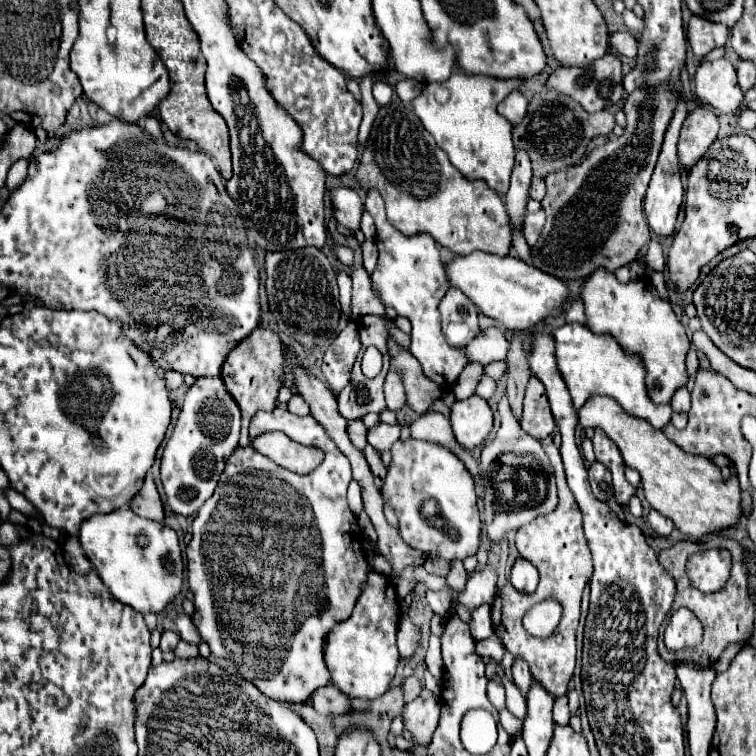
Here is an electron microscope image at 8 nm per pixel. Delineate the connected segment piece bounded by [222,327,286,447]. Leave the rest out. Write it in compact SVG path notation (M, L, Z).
M258 327L252 335L248 335L244 341L240 341L230 355L226 357L222 365L222 381L228 389L228 393L234 397L242 411L242 433L240 433L240 445L246 447L248 441L248 423L250 417L258 409L274 409L276 405L276 395L282 387L284 381L284 343L280 339L278 331L272 331L268 327Z

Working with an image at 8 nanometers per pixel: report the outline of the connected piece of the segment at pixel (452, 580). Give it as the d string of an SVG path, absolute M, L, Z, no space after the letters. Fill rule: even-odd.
M454 561L452 563L452 569L450 569L450 573L446 575L446 583L448 585L452 585L452 589L454 591L464 591L464 585L466 585L468 579L468 573L464 571L464 567L462 567L462 561Z

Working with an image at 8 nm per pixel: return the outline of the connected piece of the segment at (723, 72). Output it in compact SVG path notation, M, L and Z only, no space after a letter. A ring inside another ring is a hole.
M728 59L700 63L694 77L696 93L714 113L736 113L742 105L742 89L738 87L736 69Z

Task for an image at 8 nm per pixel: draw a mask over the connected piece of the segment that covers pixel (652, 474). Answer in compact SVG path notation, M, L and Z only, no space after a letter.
M592 397L592 401L586 401L584 409L578 413L578 423L582 429L604 429L604 433L618 445L626 465L640 473L646 501L652 509L672 519L680 533L700 541L704 535L730 529L740 521L742 492L737 476L724 479L718 465L708 457L684 453L662 431L648 425L648 421L624 413L610 397Z

